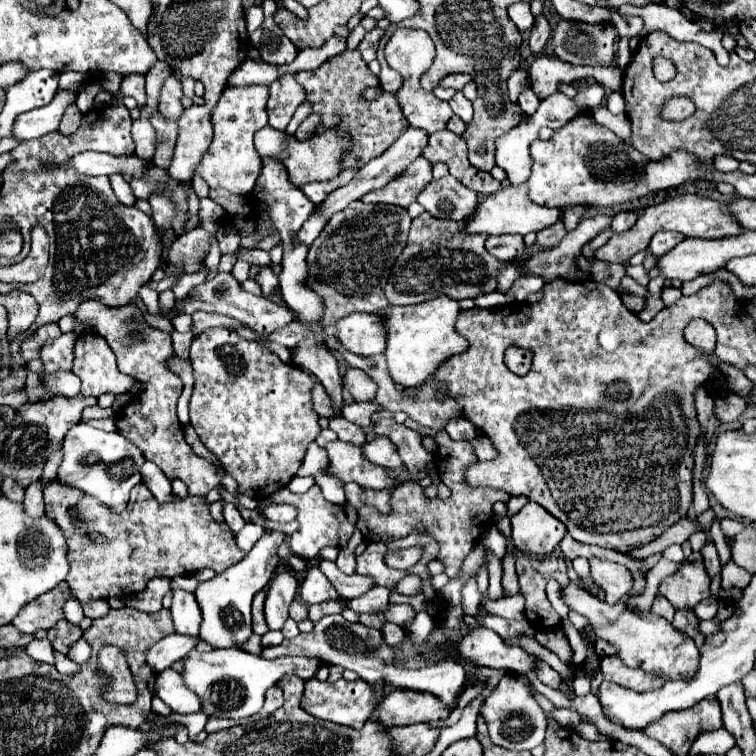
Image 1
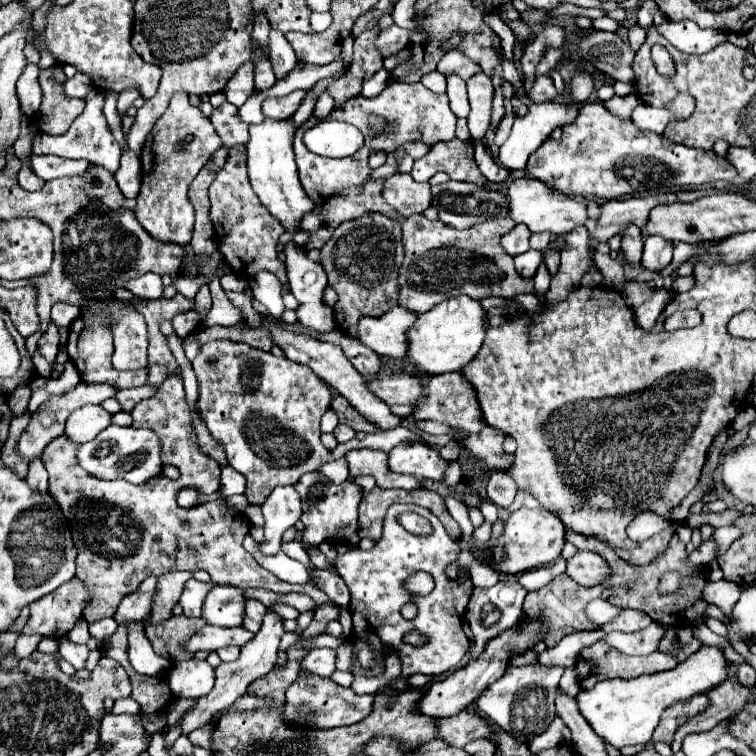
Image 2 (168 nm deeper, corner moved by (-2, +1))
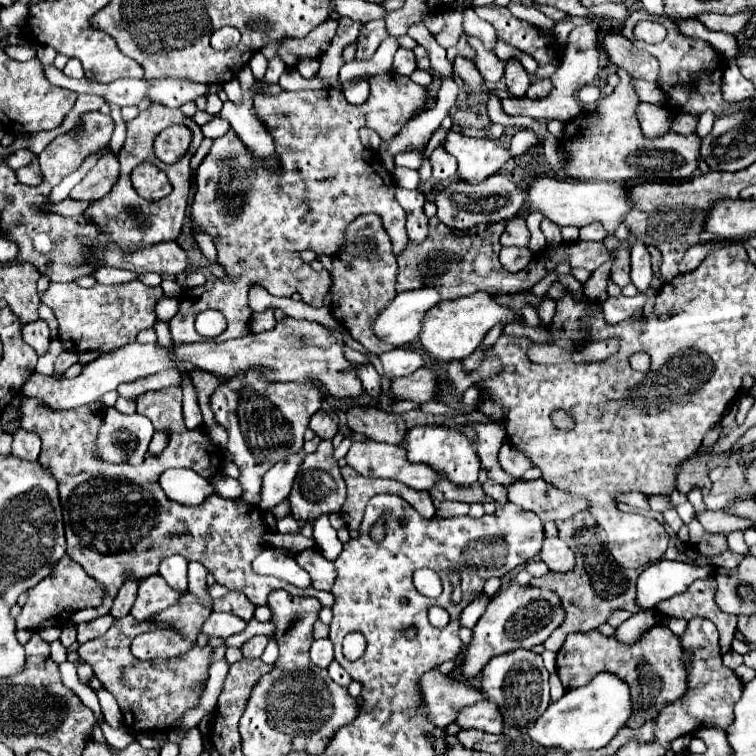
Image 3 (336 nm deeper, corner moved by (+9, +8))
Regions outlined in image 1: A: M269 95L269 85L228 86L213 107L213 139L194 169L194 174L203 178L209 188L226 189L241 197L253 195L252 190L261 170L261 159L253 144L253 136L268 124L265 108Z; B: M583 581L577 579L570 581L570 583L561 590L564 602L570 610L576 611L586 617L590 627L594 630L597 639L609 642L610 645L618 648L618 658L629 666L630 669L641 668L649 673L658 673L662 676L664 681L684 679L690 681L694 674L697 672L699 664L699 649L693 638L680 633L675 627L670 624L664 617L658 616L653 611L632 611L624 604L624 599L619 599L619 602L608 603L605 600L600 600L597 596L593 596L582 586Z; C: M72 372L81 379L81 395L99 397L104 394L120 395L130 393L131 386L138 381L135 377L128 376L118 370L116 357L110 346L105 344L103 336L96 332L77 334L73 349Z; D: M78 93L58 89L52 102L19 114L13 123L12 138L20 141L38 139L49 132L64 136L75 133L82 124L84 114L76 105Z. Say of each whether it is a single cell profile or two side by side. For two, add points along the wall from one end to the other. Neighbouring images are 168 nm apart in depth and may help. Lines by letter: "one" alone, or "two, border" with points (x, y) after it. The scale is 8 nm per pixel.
A: one
B: one
C: one
D: two, border (75, 103), (73, 102), (62, 113), (56, 131)

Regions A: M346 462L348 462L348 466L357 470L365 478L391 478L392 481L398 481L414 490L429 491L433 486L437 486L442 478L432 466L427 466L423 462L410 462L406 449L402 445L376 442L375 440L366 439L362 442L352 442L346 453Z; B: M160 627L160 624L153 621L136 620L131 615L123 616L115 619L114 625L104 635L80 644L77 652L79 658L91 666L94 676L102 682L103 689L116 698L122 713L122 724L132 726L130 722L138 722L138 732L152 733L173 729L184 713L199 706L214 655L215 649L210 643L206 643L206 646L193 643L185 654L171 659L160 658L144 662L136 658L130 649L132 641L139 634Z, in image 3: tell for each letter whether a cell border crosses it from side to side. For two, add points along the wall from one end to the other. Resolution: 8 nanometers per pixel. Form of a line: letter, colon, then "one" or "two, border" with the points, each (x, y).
A: one
B: one

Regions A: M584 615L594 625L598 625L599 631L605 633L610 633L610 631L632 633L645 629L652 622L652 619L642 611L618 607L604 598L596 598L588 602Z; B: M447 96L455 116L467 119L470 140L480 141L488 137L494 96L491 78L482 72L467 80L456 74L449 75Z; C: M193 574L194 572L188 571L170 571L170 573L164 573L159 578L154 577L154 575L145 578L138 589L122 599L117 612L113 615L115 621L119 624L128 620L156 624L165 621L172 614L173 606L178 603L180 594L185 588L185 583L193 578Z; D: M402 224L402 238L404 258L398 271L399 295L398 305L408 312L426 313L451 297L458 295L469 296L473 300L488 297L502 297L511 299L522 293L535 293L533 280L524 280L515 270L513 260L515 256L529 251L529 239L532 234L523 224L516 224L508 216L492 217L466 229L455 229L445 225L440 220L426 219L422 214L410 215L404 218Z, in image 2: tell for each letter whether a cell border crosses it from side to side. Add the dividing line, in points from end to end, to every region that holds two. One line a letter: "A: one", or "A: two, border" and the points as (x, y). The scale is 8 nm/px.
A: two, border (623, 610), (612, 619), (598, 626)
B: two, border (466, 80), (465, 88), (470, 107), (466, 118)
C: two, border (158, 578), (152, 608), (145, 621)
D: two, border (516, 224), (499, 239), (500, 246), (512, 257)

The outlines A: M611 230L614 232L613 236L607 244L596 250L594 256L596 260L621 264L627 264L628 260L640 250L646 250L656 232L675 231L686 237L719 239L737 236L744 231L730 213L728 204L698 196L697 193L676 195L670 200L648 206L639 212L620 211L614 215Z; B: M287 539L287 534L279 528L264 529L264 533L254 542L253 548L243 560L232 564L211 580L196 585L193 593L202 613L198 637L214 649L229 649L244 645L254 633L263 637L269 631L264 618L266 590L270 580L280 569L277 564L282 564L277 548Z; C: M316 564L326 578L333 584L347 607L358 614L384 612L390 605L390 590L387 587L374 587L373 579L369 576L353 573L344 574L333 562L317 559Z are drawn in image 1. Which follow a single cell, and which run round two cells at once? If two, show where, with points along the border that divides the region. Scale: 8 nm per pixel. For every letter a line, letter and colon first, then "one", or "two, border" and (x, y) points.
A: two, border (638, 212), (637, 219), (630, 228), (614, 233)
B: two, border (265, 590), (261, 589), (253, 597), (251, 603), (251, 629), (254, 632)
C: two, border (373, 587), (356, 598), (344, 599)

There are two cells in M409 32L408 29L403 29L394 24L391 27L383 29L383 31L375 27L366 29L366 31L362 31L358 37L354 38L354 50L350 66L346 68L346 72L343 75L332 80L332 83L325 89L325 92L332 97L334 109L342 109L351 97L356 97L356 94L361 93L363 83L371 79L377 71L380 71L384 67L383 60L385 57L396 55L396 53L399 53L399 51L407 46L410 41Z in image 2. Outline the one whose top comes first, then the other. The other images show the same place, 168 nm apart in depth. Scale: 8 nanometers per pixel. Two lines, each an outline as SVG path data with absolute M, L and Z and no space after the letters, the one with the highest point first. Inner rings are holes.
M395 24L391 25L378 33L374 46L383 58L391 57L407 46L410 41L409 32L408 29L403 29Z
M369 28L354 38L354 50L350 66L346 68L343 75L332 80L332 83L325 89L325 92L332 97L334 109L342 109L351 97L360 94L363 83L384 67L384 58L380 56L380 52L374 46L378 33L380 30L377 28Z

